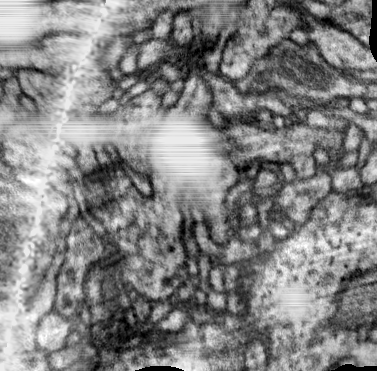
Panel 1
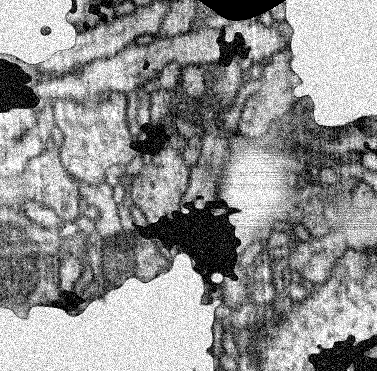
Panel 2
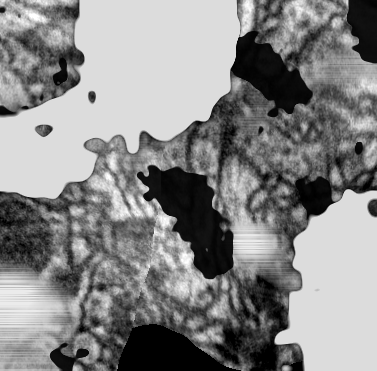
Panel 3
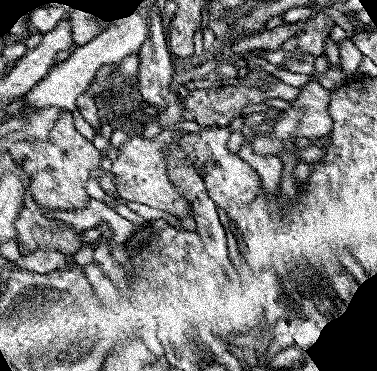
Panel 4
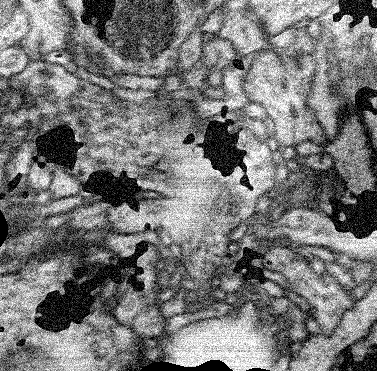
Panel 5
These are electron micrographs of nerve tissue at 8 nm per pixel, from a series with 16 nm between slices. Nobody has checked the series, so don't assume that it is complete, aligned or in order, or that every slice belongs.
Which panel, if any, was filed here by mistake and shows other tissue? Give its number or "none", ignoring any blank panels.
none

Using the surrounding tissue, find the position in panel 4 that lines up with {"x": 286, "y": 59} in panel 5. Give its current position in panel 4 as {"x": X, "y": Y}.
{"x": 28, "y": 173}

